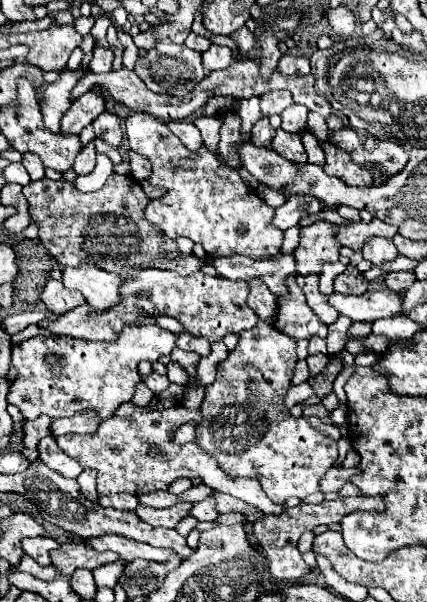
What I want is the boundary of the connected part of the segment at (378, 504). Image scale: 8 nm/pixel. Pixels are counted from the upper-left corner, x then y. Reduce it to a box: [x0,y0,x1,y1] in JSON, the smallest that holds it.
[254,497,384,581]

